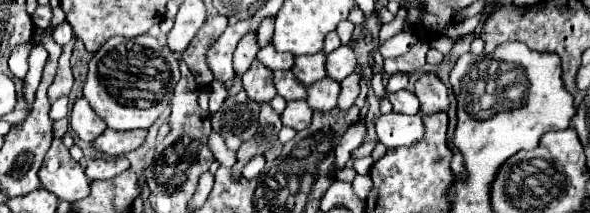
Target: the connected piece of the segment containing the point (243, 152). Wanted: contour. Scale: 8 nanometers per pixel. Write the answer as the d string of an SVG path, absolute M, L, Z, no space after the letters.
M263 105L259 113L259 131L237 149L237 163L231 167L231 177L235 183L241 179L241 169L249 163L249 159L259 153L263 155L277 141L279 129L281 117L271 109L271 105Z

